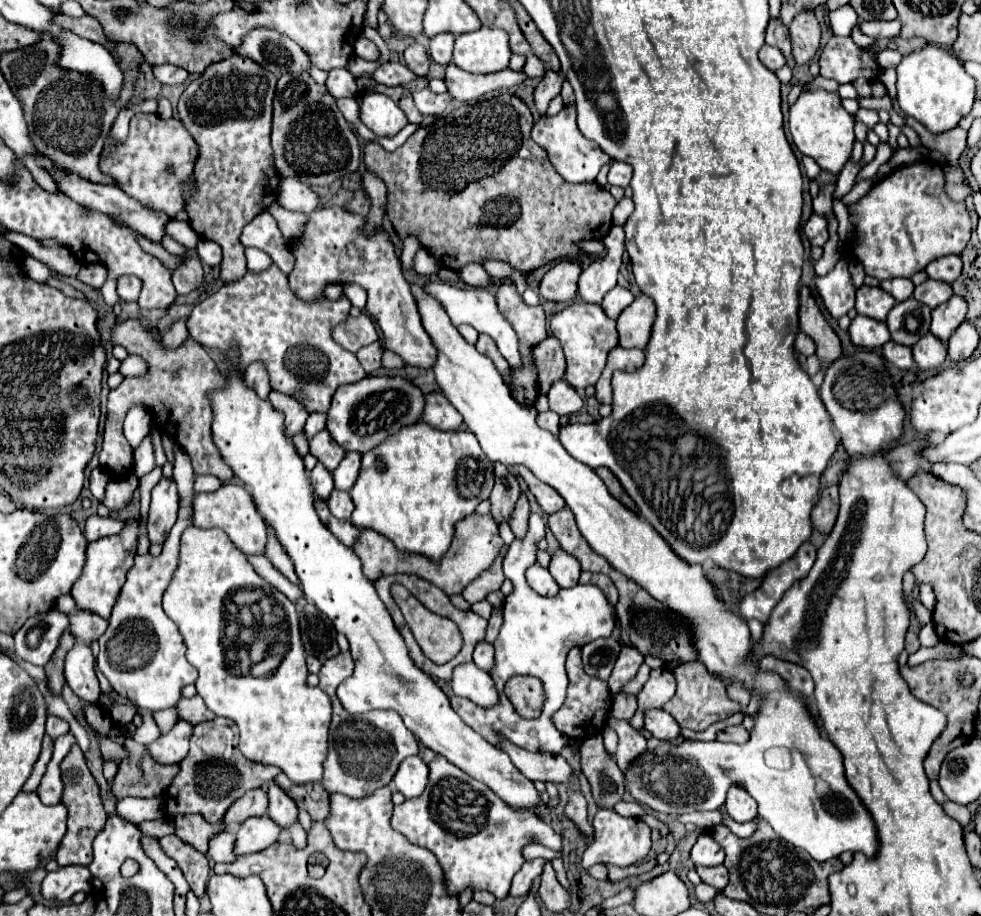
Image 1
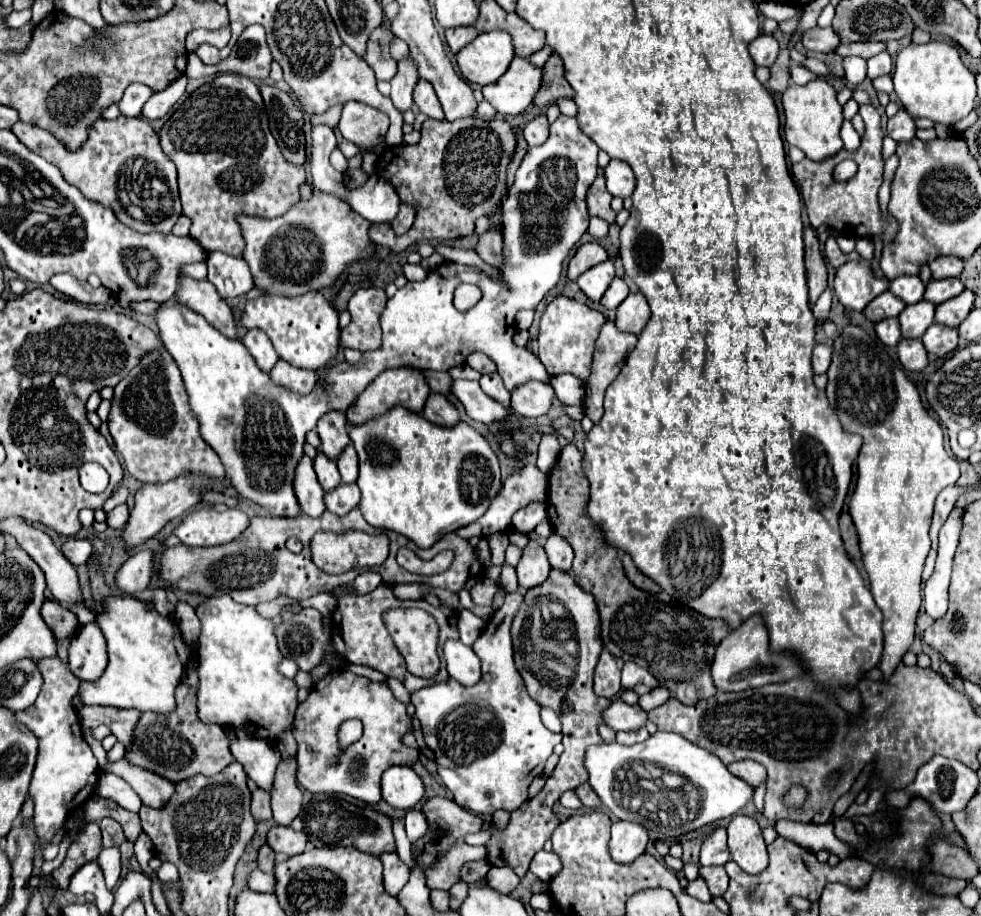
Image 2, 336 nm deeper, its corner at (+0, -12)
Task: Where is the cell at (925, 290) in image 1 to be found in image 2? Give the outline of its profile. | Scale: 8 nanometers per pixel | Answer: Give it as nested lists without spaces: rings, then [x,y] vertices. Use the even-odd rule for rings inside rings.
[[[944,278],[944,280],[930,280],[924,292],[924,300],[932,302],[934,306],[958,296],[964,290],[958,278]]]

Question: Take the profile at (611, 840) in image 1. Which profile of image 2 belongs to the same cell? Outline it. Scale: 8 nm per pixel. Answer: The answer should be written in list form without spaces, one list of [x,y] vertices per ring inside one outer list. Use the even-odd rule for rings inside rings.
[[[614,822],[610,838],[610,856],[616,864],[630,864],[640,854],[644,854],[646,842],[648,834],[646,828],[640,828],[640,824]]]

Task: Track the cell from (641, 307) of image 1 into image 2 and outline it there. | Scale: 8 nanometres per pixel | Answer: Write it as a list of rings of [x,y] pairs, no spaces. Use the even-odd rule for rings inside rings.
[[[630,294],[616,310],[616,328],[620,332],[630,332],[630,334],[640,334],[646,322],[650,320],[650,306],[644,298],[644,294]]]

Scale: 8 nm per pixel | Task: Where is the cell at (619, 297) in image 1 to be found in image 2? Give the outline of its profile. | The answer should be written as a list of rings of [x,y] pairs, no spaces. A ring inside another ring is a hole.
[[[614,278],[612,284],[610,284],[610,288],[606,290],[606,294],[602,296],[600,304],[602,304],[604,308],[618,308],[618,306],[626,300],[626,296],[628,296],[628,286],[626,286],[626,282],[624,282],[622,278]]]

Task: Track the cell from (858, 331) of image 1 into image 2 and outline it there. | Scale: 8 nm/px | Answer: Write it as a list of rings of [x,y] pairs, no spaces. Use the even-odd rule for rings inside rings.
[[[888,318],[888,320],[880,320],[876,326],[876,336],[882,340],[882,344],[886,346],[896,346],[900,340],[900,326],[896,324],[896,318]]]

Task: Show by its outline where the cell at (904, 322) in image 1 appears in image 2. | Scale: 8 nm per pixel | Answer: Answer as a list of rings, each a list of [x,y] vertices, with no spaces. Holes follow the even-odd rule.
[[[920,300],[912,306],[906,306],[900,312],[898,322],[900,322],[902,338],[922,338],[924,332],[934,322],[934,306],[928,304],[926,300]]]

